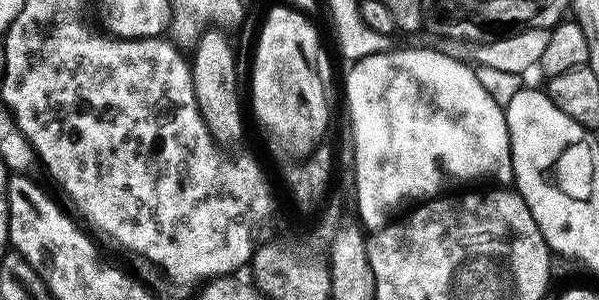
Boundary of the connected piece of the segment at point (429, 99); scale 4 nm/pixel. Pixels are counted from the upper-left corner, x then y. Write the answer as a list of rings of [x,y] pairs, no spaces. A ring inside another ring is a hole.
[[[397,47],[387,53],[367,55],[362,61],[348,66],[345,101],[349,104],[347,121],[353,131],[355,200],[357,213],[361,216],[360,224],[366,230],[380,229],[398,212],[396,209],[404,201],[417,203],[438,196],[449,176],[473,181],[495,172],[500,165],[505,171],[512,170],[513,146],[509,140],[505,110],[488,93],[478,74],[462,61],[433,49]]]

